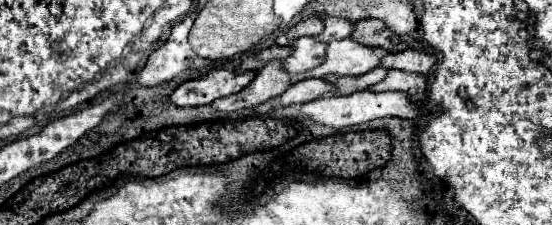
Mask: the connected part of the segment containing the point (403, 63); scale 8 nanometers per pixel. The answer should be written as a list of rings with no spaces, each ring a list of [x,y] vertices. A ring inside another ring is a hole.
[[[405,50],[405,52],[397,52],[397,54],[387,54],[379,66],[387,68],[387,70],[395,68],[395,70],[403,70],[403,72],[427,74],[435,62],[437,62],[437,58],[433,54],[427,54],[421,50]]]

